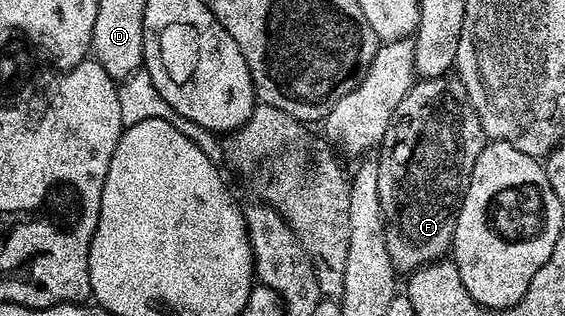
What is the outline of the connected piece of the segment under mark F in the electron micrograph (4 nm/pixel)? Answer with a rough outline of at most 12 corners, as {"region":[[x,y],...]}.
{"region":[[456,74],[421,79],[380,141],[397,272],[452,248],[487,136]]}

